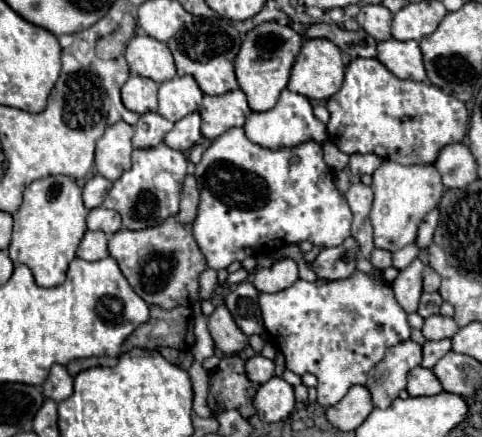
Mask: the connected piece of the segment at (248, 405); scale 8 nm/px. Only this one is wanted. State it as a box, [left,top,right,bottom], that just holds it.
[209,355,255,419]

